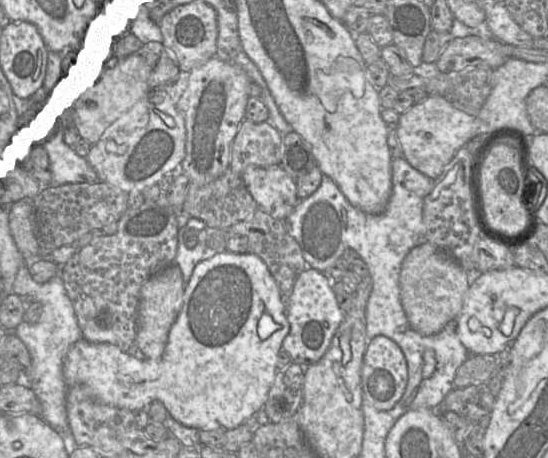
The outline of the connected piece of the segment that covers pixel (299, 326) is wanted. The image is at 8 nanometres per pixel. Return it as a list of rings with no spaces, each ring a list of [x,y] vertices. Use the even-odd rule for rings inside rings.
[[[306,268],[294,283],[289,297],[287,319],[290,330],[283,340],[283,349],[294,363],[301,366],[310,366],[319,362],[330,347],[344,316],[345,314],[338,306],[333,284],[324,273],[313,268]]]

